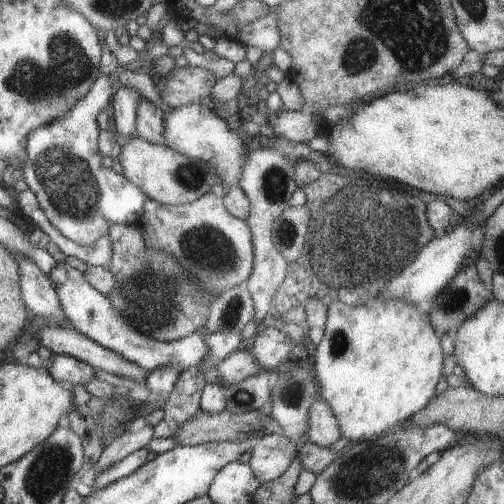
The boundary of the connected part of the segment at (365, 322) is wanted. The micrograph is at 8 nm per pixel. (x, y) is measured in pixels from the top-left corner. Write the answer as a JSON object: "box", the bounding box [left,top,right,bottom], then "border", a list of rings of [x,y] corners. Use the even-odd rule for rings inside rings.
{"box":[312,298,445,443],"border":[[[377,298],[353,306],[340,302],[332,302],[326,306],[323,336],[319,340],[319,343],[315,345],[315,350],[313,350],[312,372],[315,384],[317,384],[317,398],[321,398],[329,406],[329,410],[331,410],[331,414],[333,414],[337,422],[337,426],[339,426],[341,437],[347,438],[349,443],[364,442],[365,440],[369,440],[369,438],[379,437],[389,430],[396,429],[399,426],[403,427],[415,412],[423,408],[433,398],[435,384],[437,384],[441,377],[443,356],[445,354],[441,350],[440,338],[435,335],[431,324],[429,324],[427,314],[415,310],[415,304],[411,304],[411,302],[409,304],[403,302],[403,300],[389,300],[387,302],[387,300],[377,300]]]}

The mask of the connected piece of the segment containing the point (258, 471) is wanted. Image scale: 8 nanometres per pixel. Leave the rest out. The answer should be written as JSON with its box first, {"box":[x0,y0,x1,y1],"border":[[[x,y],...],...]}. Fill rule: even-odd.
{"box":[248,433,300,483],"border":[[[263,433],[249,451],[248,465],[261,483],[281,476],[295,460],[300,442],[275,433]]]}

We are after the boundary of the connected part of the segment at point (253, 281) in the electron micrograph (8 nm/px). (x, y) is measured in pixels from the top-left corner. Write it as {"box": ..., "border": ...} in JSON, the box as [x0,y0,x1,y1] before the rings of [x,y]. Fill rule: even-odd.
{"box":[238,141,303,324],"border":[[[248,141],[247,156],[241,166],[238,187],[249,201],[249,210],[245,224],[251,234],[251,248],[253,258],[249,276],[245,280],[247,292],[253,300],[253,316],[251,320],[259,324],[261,320],[268,319],[269,308],[272,305],[272,296],[285,278],[288,262],[277,252],[271,238],[272,222],[288,207],[287,202],[297,188],[293,180],[293,168],[298,159],[302,158],[303,151],[299,146],[293,146],[295,155],[290,161],[276,150],[261,148],[257,143]]]}

